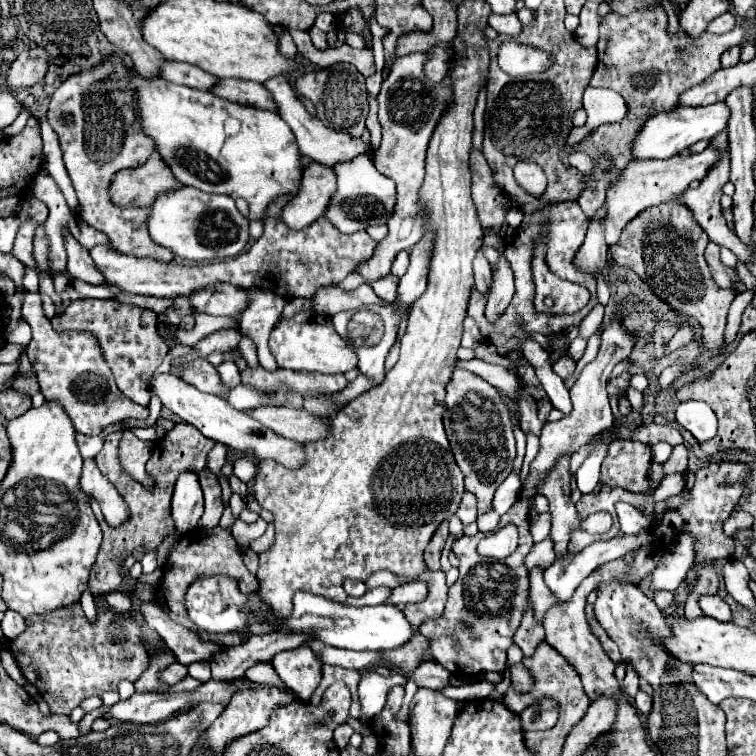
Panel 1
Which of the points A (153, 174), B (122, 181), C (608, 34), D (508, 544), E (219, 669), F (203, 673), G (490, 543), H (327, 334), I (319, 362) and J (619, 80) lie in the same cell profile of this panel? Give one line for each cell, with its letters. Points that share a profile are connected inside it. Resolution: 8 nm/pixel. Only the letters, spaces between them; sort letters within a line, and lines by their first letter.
A B
C J
D G
E
F
H I

